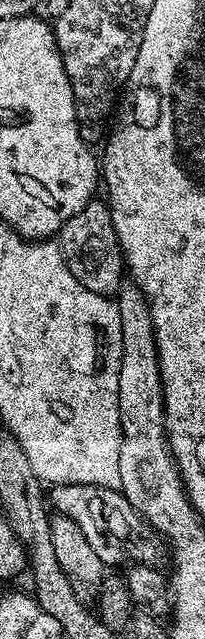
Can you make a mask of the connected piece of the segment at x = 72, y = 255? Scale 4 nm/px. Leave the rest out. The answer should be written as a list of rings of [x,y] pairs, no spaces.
[[[95,198],[88,201],[84,210],[68,218],[68,222],[62,224],[62,231],[57,233],[56,243],[62,250],[68,270],[86,289],[98,295],[113,297],[122,287],[124,257],[112,222],[110,206],[105,199]]]

